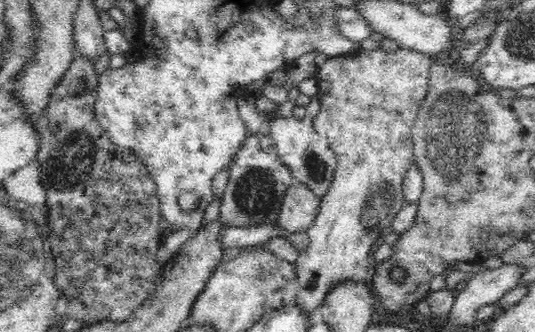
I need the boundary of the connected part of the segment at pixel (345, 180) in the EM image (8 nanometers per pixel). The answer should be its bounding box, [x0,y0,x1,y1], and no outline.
[294,47,431,316]

